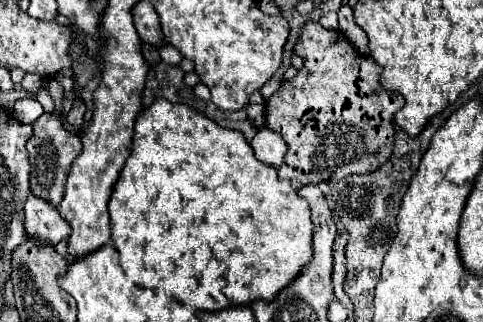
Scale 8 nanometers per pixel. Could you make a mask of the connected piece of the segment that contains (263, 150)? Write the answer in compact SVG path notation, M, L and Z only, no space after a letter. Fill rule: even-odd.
M261 127L257 135L251 139L251 149L261 163L271 165L275 169L281 167L285 155L285 141L279 135L275 135L275 131Z

